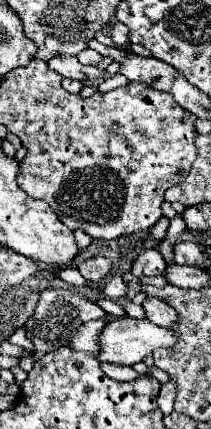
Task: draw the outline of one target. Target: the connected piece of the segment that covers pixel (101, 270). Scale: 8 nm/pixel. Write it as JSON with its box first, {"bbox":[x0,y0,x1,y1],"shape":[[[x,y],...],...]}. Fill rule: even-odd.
{"bbox":[77,256,111,282],"shape":[[[93,256],[93,258],[85,258],[83,262],[79,262],[77,270],[85,276],[85,280],[89,282],[99,282],[103,280],[109,270],[111,270],[111,260],[103,258],[103,256]]]}

